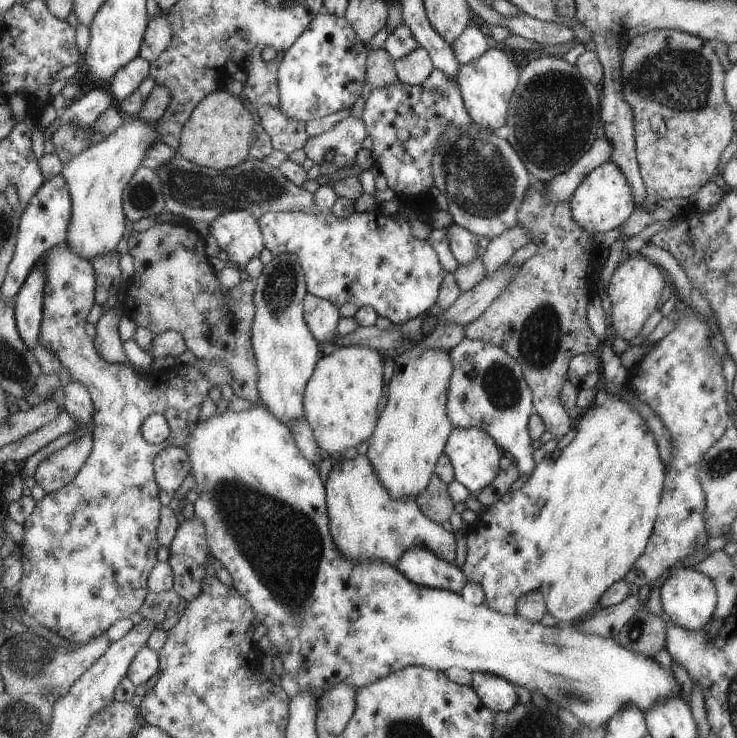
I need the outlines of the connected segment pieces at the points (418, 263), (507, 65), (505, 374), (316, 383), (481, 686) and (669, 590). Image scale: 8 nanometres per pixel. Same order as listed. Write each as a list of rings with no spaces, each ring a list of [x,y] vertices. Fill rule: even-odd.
[[[267,211],[256,219],[264,248],[273,255],[279,253],[296,254],[304,270],[308,292],[329,301],[336,307],[344,302],[353,302],[359,307],[373,307],[379,317],[385,317],[393,324],[400,324],[416,317],[435,304],[439,284],[446,272],[440,265],[439,258],[426,240],[417,240],[405,215],[383,216],[377,212],[352,211],[344,219],[337,218],[331,211],[309,214],[301,211]]]
[[[487,49],[475,60],[459,66],[455,82],[463,98],[464,109],[475,125],[498,130],[507,120],[508,104],[518,85],[517,68],[507,58],[507,54],[496,49]]]
[[[465,336],[457,346],[448,350],[448,354],[452,374],[447,392],[447,411],[452,426],[477,427],[487,432],[497,446],[512,454],[520,475],[528,477],[534,469],[528,418],[535,408],[522,366],[501,347]]]
[[[339,347],[326,349],[304,388],[304,413],[309,428],[321,450],[336,456],[370,438],[377,420],[377,402],[383,390],[383,360],[370,348]]]
[[[475,671],[471,687],[476,691],[477,698],[495,713],[510,711],[519,697],[516,687],[499,675]]]
[[[679,564],[669,568],[663,576],[659,592],[663,614],[672,623],[687,630],[700,629],[709,622],[715,612],[717,593],[712,579],[689,567]]]

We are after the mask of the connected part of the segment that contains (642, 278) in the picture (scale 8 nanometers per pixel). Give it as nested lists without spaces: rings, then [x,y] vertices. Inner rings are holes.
[[[638,254],[625,256],[614,270],[606,292],[610,300],[611,328],[616,337],[628,342],[638,335],[643,323],[657,308],[659,294],[663,288],[663,276],[657,266],[653,266],[645,257]]]

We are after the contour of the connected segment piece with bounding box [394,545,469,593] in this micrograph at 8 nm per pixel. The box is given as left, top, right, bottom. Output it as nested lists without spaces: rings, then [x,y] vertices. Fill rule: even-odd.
[[[413,545],[404,550],[394,566],[405,578],[432,589],[459,593],[469,581],[465,578],[464,571],[453,562],[439,558],[435,552],[421,545]]]

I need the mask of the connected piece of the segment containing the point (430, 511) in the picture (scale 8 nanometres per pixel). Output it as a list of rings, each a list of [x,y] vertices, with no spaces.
[[[433,472],[428,485],[415,496],[417,506],[433,522],[442,523],[453,512],[453,501],[448,493],[448,485]]]

